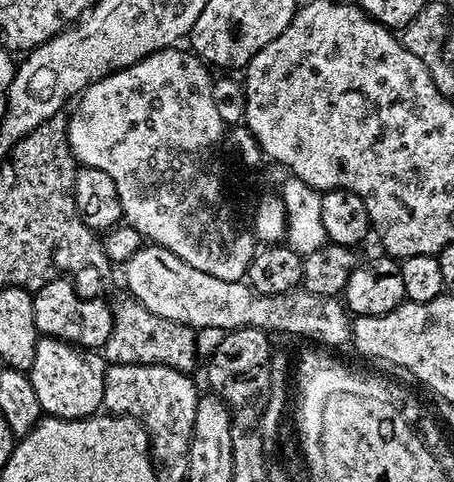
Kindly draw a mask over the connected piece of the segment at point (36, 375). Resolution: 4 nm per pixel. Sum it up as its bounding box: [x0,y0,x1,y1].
[28,337,107,419]

